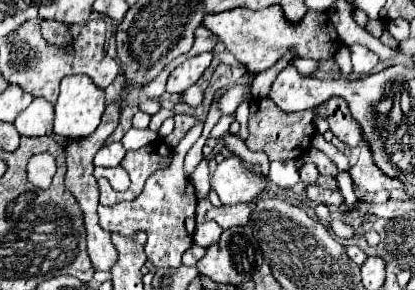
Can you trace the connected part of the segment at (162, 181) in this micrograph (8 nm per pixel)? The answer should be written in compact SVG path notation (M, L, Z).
M198 121L198 125L188 131L188 135L178 143L174 149L174 159L170 167L160 169L152 174L145 183L144 191L140 197L136 197L136 207L128 207L126 203L118 203L112 207L98 207L98 217L102 229L110 233L120 233L124 237L134 235L138 231L146 233L146 245L144 253L156 267L180 267L180 259L186 249L192 245L192 235L194 235L194 209L196 209L196 195L190 179L184 175L184 157L188 149L196 143L196 139L202 133L204 123Z

